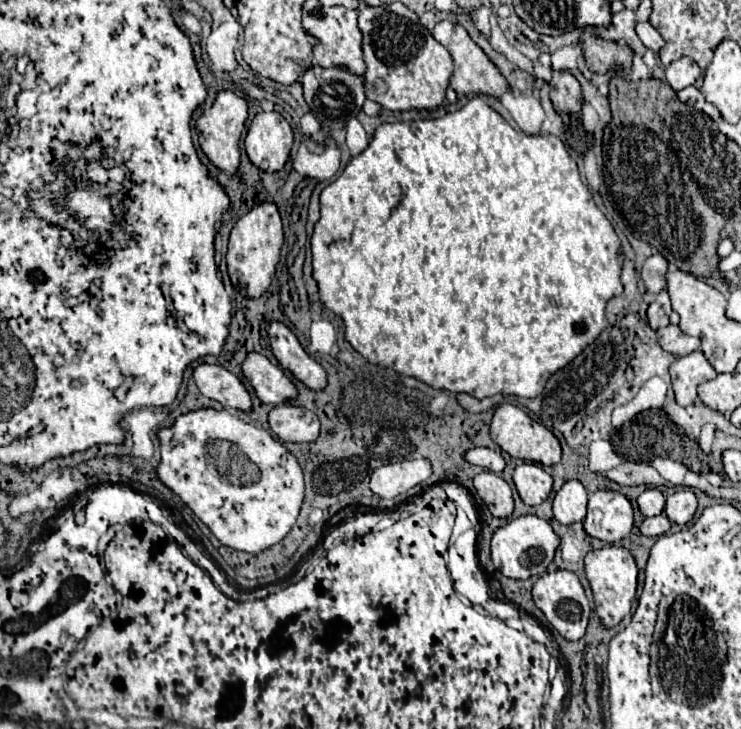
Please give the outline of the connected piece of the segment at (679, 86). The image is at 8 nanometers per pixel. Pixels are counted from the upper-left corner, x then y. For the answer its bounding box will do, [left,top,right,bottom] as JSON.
[665,58,701,90]

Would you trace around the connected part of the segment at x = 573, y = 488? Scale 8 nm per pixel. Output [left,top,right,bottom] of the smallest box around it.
[553,480,587,524]

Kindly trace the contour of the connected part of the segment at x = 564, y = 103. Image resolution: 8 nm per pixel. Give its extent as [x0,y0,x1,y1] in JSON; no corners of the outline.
[549,70,583,112]

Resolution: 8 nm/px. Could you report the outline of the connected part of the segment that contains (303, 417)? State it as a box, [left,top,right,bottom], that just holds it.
[269,406,319,442]

